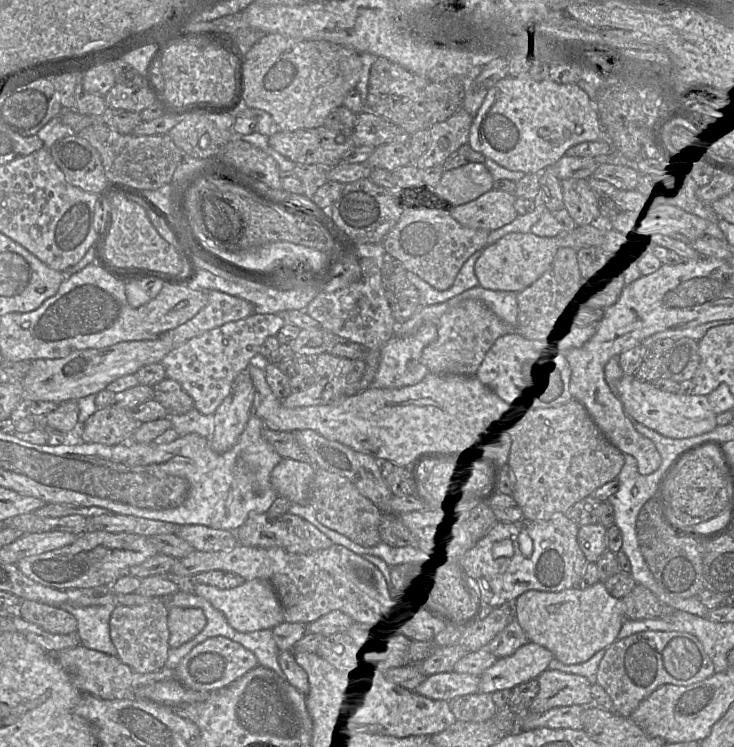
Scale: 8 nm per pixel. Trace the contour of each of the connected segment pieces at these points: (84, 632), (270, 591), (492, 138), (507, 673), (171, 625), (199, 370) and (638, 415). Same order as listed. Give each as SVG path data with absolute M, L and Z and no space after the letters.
M115 606L60 607L71 613L77 621L77 633L81 645L97 651L107 652L117 657L115 646L111 644L108 633L107 617Z
M262 579L245 581L240 586L231 589L219 589L205 584L194 584L193 593L207 599L224 614L228 623L239 632L247 633L273 629L284 622L283 607L273 586Z
M530 75L507 76L490 88L472 120L469 145L500 166L525 174L541 173L569 148L603 138L596 103L576 83L536 81Z
M527 642L510 656L498 658L479 676L478 692L492 694L535 680L548 669L552 653L533 642Z
M170 607L168 610L169 646L177 648L194 638L206 624L203 611L192 607Z
M254 313L209 330L188 340L162 359L166 378L179 383L193 399L197 411L212 415L231 392L236 377L258 360L258 349L264 340L275 336L284 324L284 319L278 314Z
M625 375L616 384L615 394L628 417L667 438L690 438L711 432L718 426L717 415L712 410L707 396L665 392L653 383L641 382L634 376Z

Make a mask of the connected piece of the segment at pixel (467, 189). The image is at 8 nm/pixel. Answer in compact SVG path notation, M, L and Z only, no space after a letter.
M469 162L445 171L439 183L429 191L453 207L471 202L490 191L493 181L484 163Z

